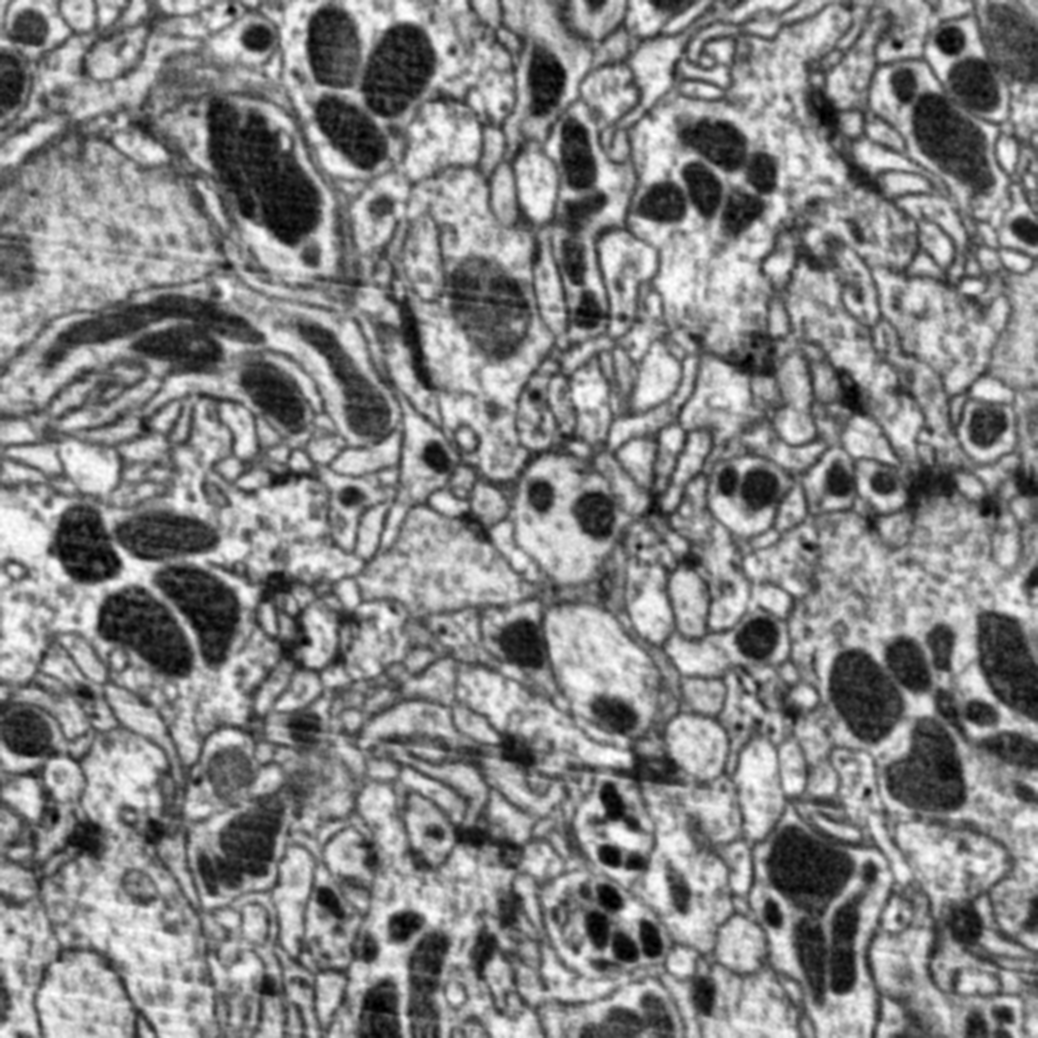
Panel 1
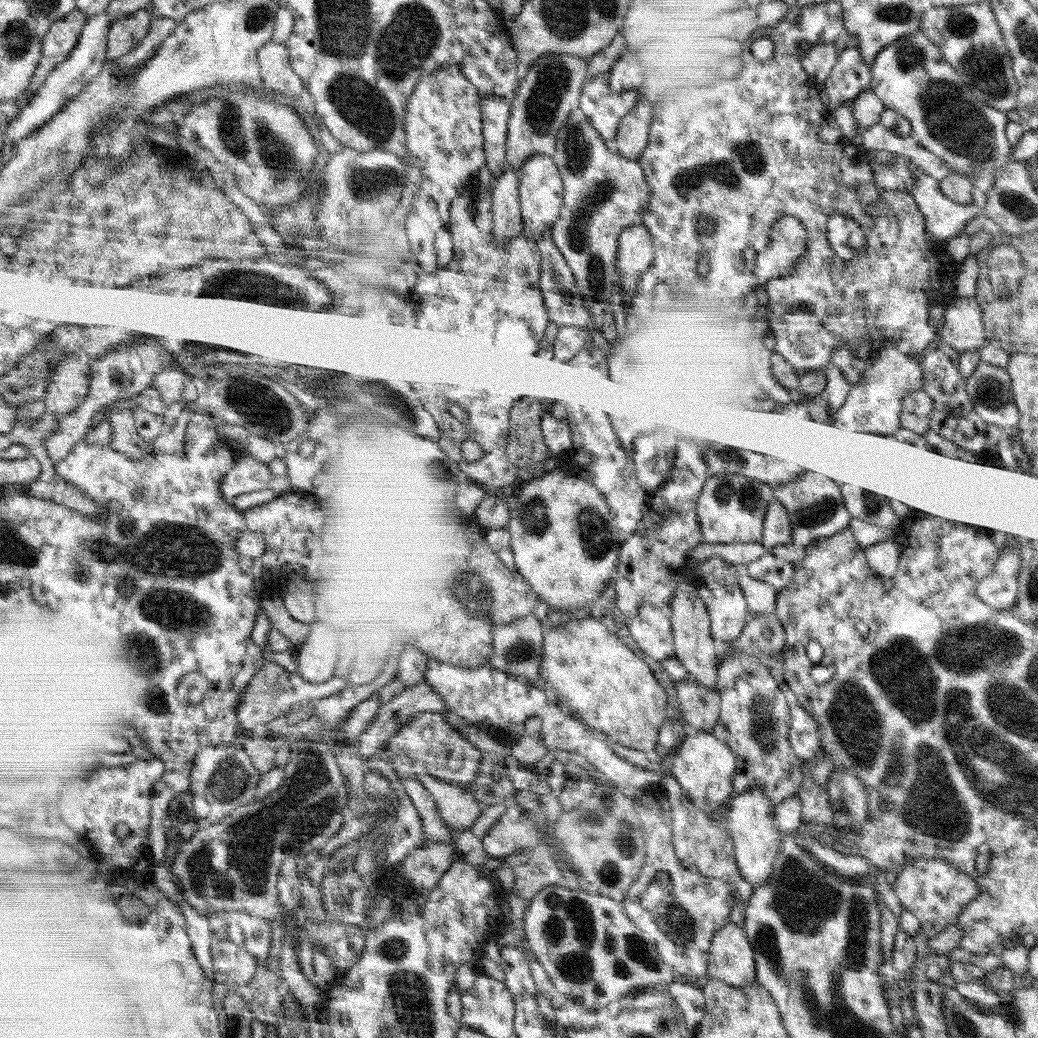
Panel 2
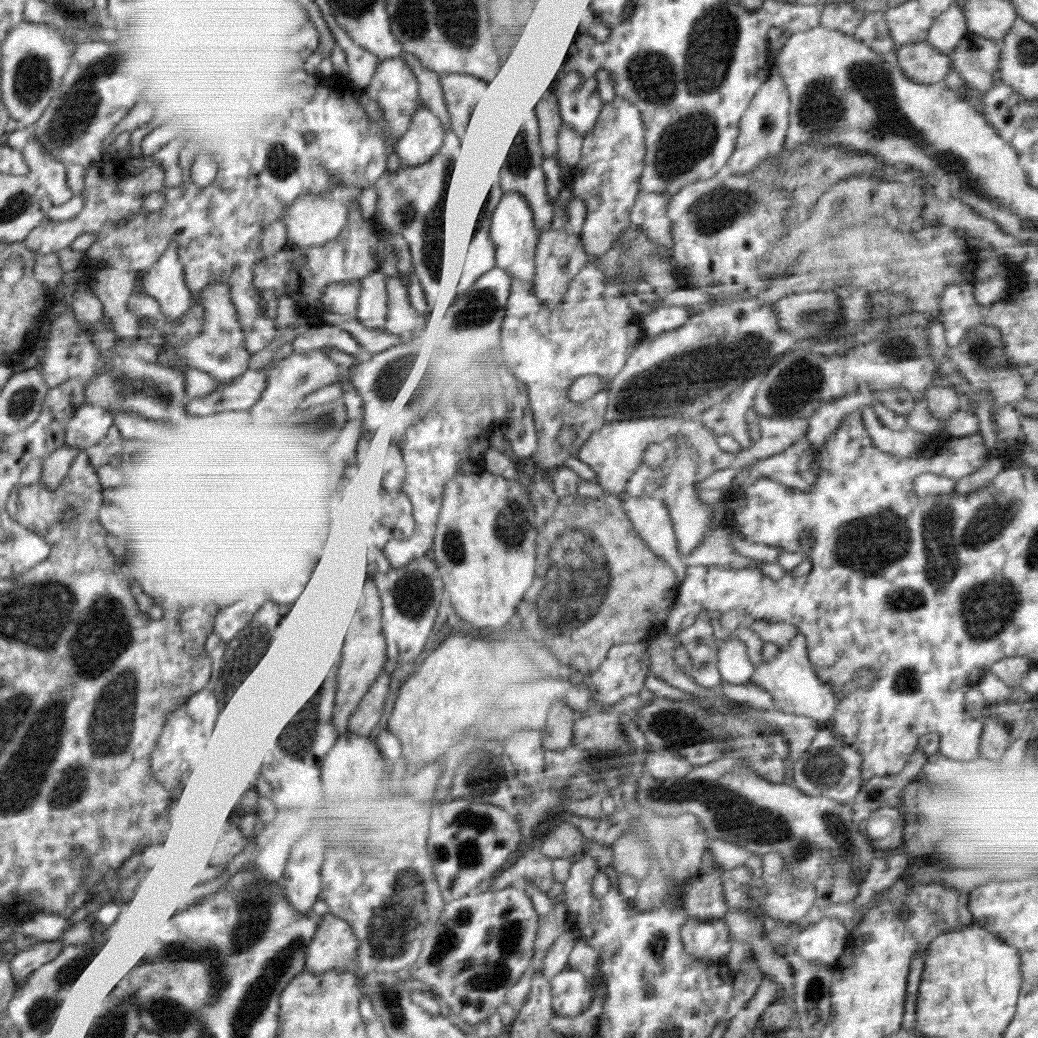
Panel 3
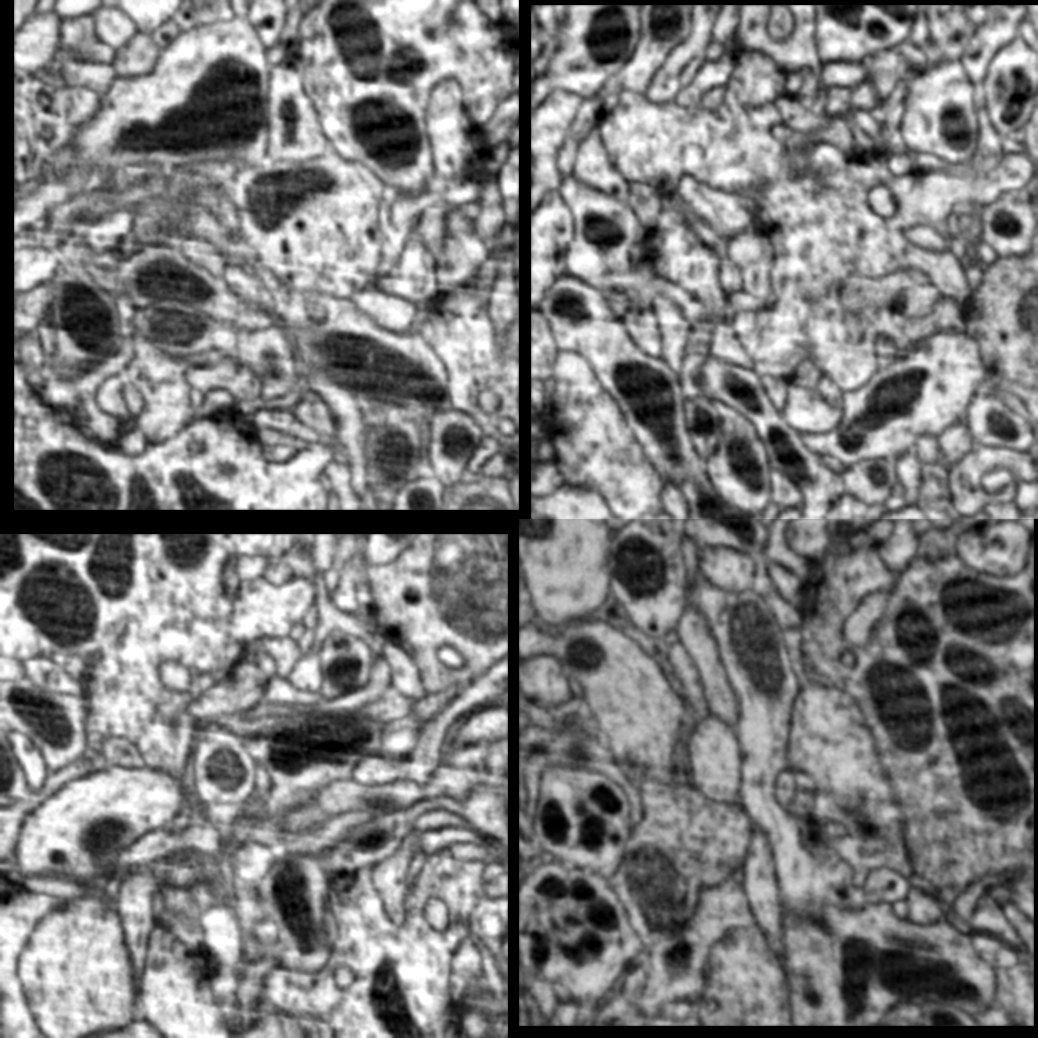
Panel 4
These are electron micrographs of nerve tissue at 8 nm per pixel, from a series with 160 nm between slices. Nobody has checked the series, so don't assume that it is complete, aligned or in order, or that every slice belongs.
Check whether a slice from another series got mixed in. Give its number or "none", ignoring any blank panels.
none

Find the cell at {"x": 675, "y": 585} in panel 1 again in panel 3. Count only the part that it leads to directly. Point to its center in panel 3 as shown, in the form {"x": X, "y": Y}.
{"x": 364, "y": 652}

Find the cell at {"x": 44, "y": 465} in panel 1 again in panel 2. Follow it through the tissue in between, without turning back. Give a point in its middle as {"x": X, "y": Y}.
{"x": 13, "y": 465}

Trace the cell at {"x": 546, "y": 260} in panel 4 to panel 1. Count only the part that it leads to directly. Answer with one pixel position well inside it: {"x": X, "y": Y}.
{"x": 537, "y": 178}

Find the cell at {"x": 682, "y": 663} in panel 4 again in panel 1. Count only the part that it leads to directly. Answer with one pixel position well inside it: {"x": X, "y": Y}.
{"x": 706, "y": 696}

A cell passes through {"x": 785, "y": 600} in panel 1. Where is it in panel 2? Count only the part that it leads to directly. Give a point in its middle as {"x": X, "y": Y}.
{"x": 761, "y": 598}

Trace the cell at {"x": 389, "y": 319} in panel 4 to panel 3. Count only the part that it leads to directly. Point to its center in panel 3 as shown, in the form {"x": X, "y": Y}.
{"x": 663, "y": 319}

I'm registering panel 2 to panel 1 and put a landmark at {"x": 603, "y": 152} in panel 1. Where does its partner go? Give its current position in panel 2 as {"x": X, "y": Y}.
{"x": 606, "y": 140}

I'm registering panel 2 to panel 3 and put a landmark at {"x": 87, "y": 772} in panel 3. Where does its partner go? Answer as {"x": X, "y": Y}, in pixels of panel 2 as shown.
{"x": 929, "y": 803}

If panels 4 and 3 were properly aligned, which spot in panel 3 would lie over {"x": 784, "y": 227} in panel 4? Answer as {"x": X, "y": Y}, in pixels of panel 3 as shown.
{"x": 246, "y": 213}

